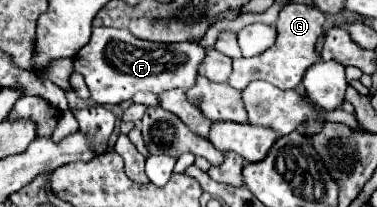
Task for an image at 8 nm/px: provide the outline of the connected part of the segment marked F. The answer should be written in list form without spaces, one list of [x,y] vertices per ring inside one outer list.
[[[92,28],[90,42],[74,56],[74,70],[80,72],[90,88],[90,98],[98,104],[118,104],[130,100],[138,90],[160,94],[162,90],[190,90],[198,78],[198,68],[206,50],[196,42],[158,44],[134,38],[128,30]]]

